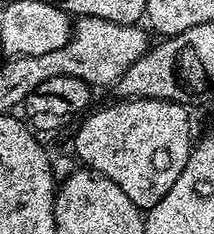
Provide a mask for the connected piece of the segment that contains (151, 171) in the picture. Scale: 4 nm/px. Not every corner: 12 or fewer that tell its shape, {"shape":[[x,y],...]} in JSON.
{"shape":[[121,99],[79,120],[76,155],[136,207],[170,193],[189,108]]}

